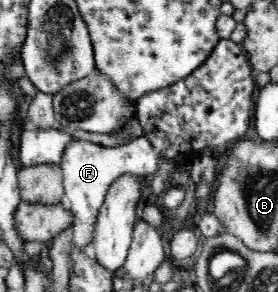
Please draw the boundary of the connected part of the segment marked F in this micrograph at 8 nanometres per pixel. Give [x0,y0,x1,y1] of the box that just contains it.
[60,135,158,249]

